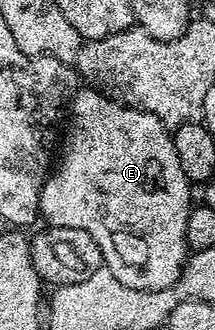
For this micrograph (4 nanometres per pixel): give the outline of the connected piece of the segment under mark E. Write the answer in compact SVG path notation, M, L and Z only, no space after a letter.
M82 87L70 98L68 124L64 129L64 140L60 145L60 153L61 149L62 158L59 161L57 158L56 168L47 176L45 183L42 184L42 198L38 207L44 221L46 217L45 224L50 227L76 227L80 231L88 231L88 235L92 235L92 239L96 239L96 247L100 247L105 268L109 269L116 279L120 279L120 283L124 283L124 287L132 287L149 293L170 288L177 281L183 264L188 257L186 224L190 218L192 208L192 200L190 201L192 185L184 175L184 167L180 167L180 158L176 155L176 147L174 146L171 130L161 119L148 111L132 105L124 105L122 102L114 100L113 97L105 97L96 89Z

